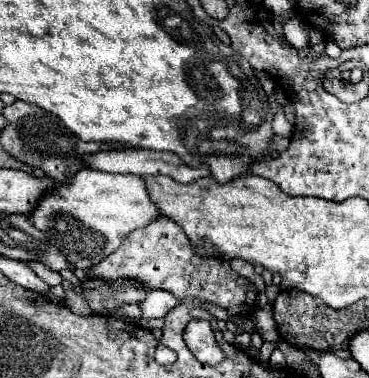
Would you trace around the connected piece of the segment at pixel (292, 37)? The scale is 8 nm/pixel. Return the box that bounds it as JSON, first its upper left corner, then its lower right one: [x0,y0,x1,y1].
[283,17,309,49]

